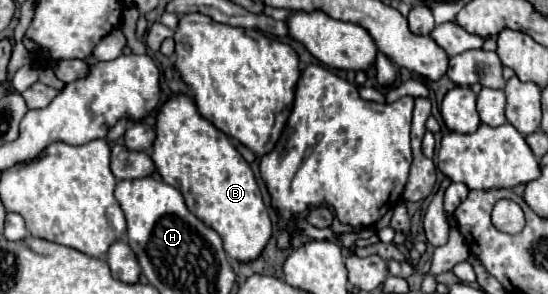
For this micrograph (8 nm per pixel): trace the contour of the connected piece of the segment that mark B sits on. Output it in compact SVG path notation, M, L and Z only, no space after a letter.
M180 93L160 105L150 157L162 179L182 193L186 207L222 237L232 259L252 261L260 255L272 235L272 223L254 173L232 141L198 113L188 95Z

